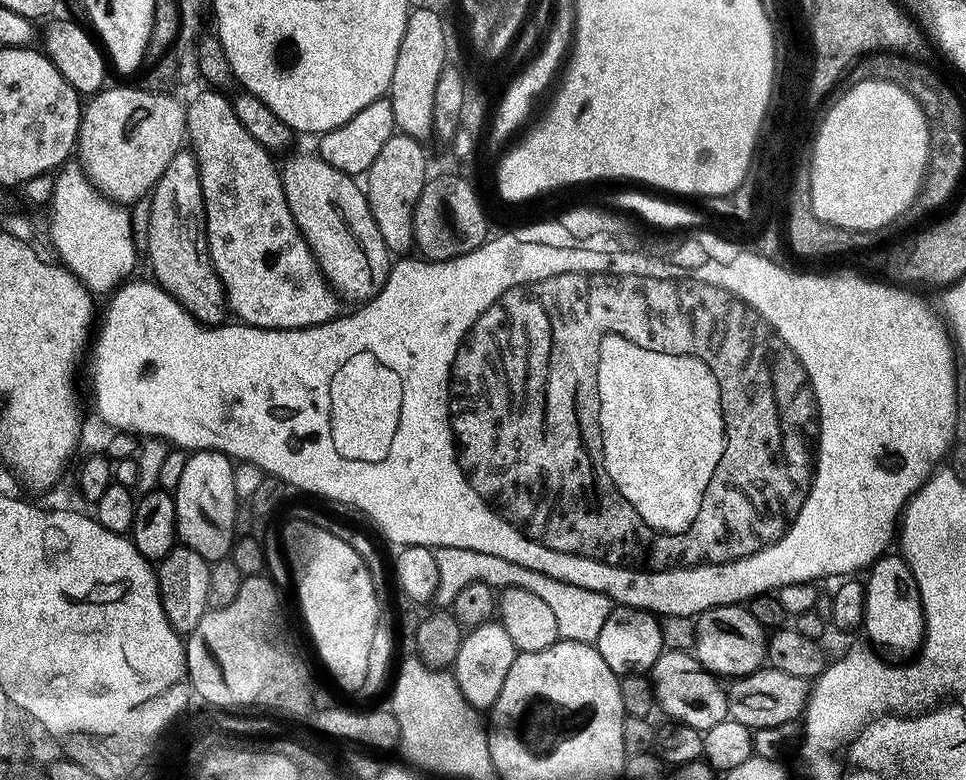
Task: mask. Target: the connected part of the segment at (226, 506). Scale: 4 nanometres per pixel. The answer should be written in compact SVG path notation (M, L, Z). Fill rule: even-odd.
M193 451L174 490L176 534L179 543L202 554L202 558L209 562L227 557L237 539L234 518L238 509L238 499L234 490L234 474L233 461L223 452Z

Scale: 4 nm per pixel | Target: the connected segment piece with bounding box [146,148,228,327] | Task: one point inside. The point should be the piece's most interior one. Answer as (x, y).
(178, 251)

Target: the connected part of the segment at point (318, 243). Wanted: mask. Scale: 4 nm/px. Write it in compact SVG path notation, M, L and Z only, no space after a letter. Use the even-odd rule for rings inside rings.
M319 154L290 157L280 168L280 181L286 194L286 202L290 206L290 214L294 214L294 222L306 238L316 265L324 271L329 284L345 301L367 302L380 295L388 277L390 253L374 222L365 189L361 185L359 188L357 181L342 170L334 170L334 166L330 166L330 162L323 160Z

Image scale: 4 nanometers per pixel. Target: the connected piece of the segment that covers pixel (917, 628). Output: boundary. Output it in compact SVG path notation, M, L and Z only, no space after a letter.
M899 554L879 556L867 569L864 586L864 623L867 643L888 658L912 658L924 643L924 611L914 574Z

